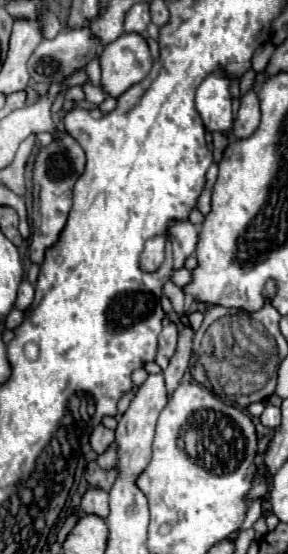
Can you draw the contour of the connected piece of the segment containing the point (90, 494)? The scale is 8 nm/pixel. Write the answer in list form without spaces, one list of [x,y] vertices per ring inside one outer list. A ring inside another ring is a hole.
[[[88,489],[82,495],[82,503],[80,503],[84,513],[94,513],[102,519],[108,517],[108,493],[102,489]]]

